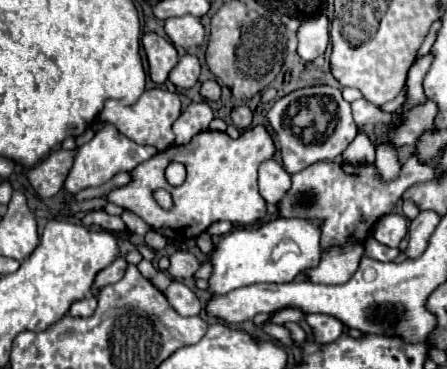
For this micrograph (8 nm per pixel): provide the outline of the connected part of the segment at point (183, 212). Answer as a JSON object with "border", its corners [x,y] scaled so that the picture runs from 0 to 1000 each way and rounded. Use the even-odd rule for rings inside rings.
{"border":[[[573,341],[559,352],[546,352],[532,379],[519,379],[506,358],[447,358],[430,374],[425,390],[412,396],[385,396],[367,412],[353,412],[345,428],[318,439],[304,450],[295,472],[295,493],[286,504],[251,515],[237,537],[251,553],[273,558],[277,569],[291,569],[322,591],[349,629],[371,640],[376,650],[425,650],[443,645],[465,623],[470,607],[488,596],[510,596],[519,607],[555,612],[591,591],[595,580],[595,547],[577,520],[577,450],[609,428],[617,412],[609,369],[595,341]],[[380,439],[407,439],[421,461],[416,488],[407,504],[380,504],[371,493],[371,455]],[[349,509],[367,509],[385,526],[389,558],[385,569],[362,569],[340,520]]]}

